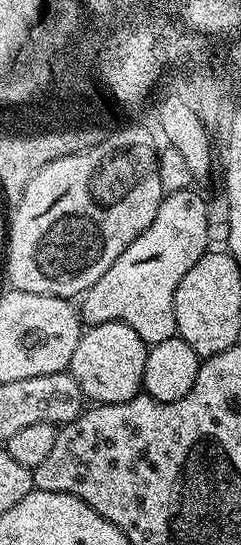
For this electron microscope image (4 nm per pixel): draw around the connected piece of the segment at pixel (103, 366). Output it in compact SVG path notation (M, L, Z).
M110 321L92 325L80 336L69 372L88 402L112 405L128 401L140 396L148 348L141 335L125 323Z

